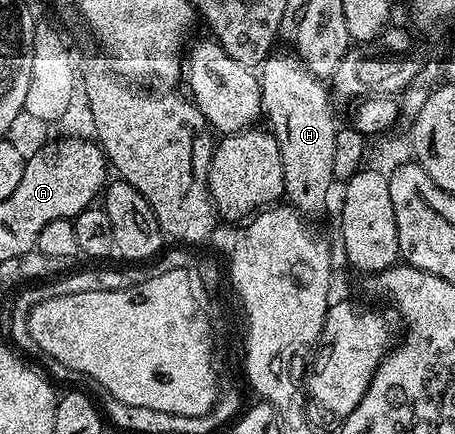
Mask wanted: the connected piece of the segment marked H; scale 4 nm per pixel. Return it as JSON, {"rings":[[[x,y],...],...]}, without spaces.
{"rings":[[[272,53],[261,65],[258,72],[263,115],[266,126],[274,135],[277,145],[281,149],[281,165],[283,166],[283,194],[286,202],[294,207],[300,215],[312,217],[319,215],[327,207],[327,198],[331,195],[331,183],[336,182],[333,173],[333,141],[337,130],[335,111],[331,108],[332,94],[324,80],[315,76],[298,54],[278,55]]]}

